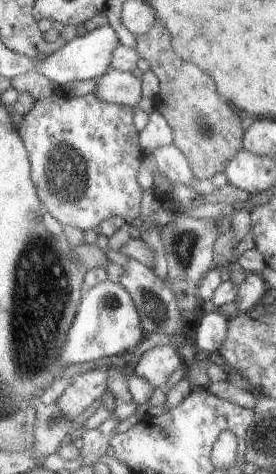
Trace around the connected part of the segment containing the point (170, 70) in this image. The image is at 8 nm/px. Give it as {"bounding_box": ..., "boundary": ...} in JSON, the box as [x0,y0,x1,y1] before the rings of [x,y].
{"bounding_box":[134,23,242,179],"boundary":[[[155,23],[144,35],[136,38],[134,51],[149,64],[149,71],[158,80],[158,91],[153,99],[154,110],[165,119],[172,134],[172,145],[181,151],[192,177],[209,179],[220,173],[225,163],[242,149],[241,119],[223,103],[213,87],[213,81],[195,71],[195,65],[185,63],[173,53],[165,27]]]}

